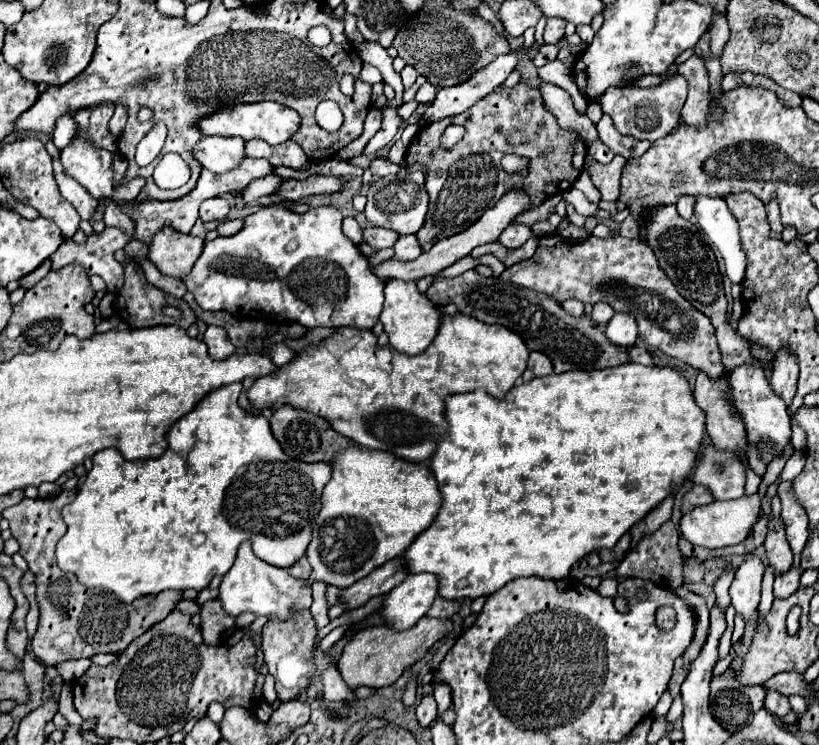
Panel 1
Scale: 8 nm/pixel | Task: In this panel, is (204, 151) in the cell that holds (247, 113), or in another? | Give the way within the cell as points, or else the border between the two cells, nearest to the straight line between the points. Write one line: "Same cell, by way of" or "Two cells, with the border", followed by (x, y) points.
Two cells, with the border (202, 135), (217, 135), (224, 137), (238, 136), (239, 138), (243, 138), (243, 140), (246, 143)

